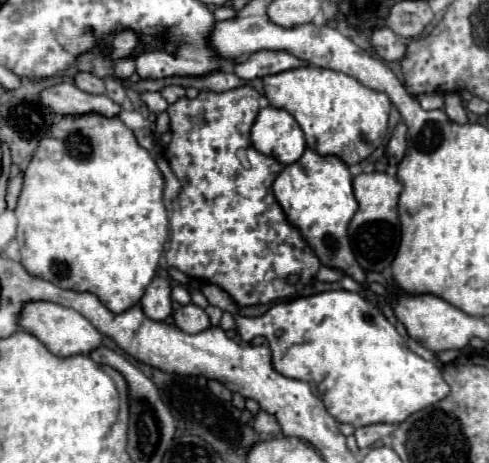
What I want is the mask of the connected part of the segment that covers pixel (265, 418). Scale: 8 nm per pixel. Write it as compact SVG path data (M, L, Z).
M259 411L257 417L255 417L255 423L253 423L255 431L259 433L267 433L267 435L281 435L281 427L277 423L277 419L265 411Z

